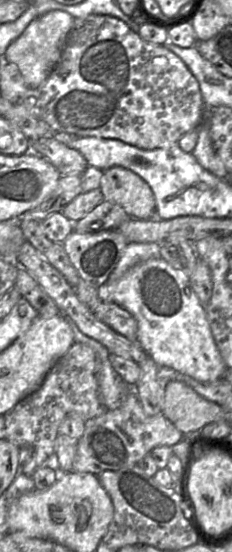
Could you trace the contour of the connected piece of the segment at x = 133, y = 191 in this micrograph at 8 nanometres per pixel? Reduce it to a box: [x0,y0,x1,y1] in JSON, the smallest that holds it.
[100,166,156,218]

